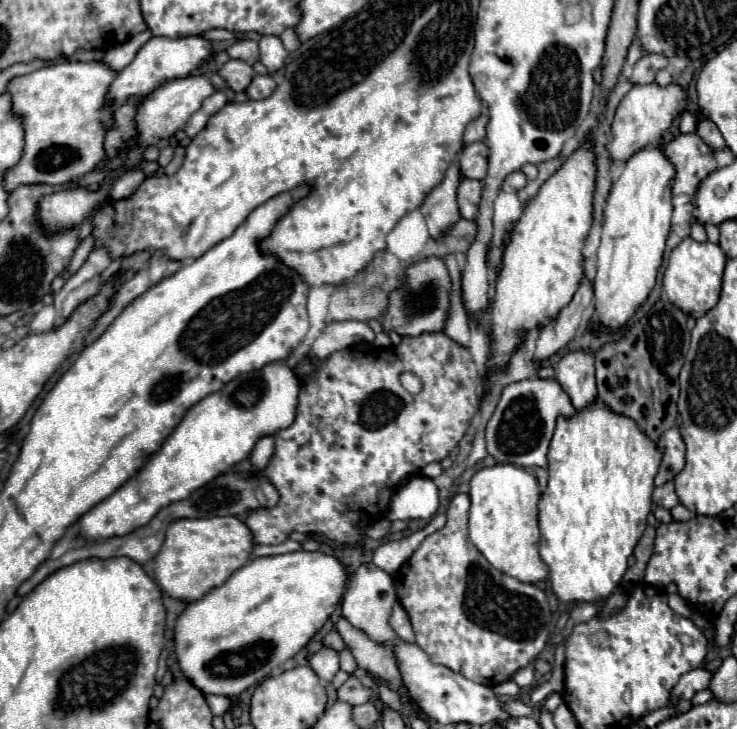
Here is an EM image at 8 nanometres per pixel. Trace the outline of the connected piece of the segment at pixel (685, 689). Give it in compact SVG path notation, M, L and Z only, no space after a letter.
M693 668L693 670L689 670L687 674L681 676L679 684L673 688L671 702L677 704L677 698L691 700L695 692L705 690L711 684L711 678L713 678L713 672L709 672L707 668Z

